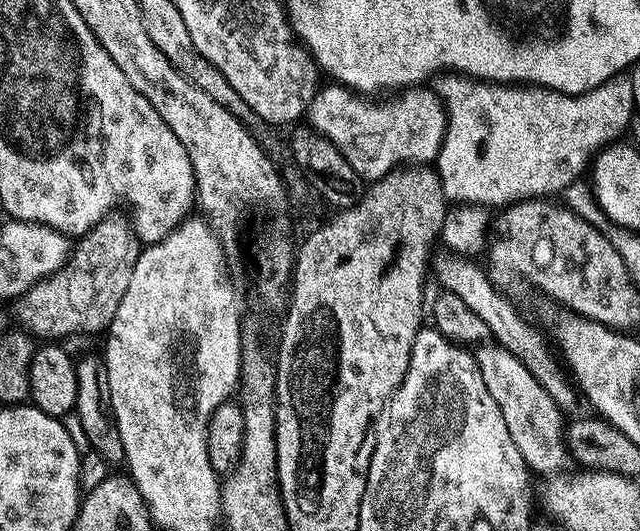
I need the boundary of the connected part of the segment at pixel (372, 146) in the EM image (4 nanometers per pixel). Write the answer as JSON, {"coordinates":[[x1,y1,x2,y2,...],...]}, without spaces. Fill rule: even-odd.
{"coordinates":[[344,84,329,85,333,86,322,85,311,100,307,111,308,125,327,136,327,140,331,140,331,144,343,152,347,164,351,164,351,168,362,179,376,180,398,169,400,164,429,164,436,159,445,139,447,115,444,102,431,88,405,88,394,93,397,94,394,98,376,102,373,99,376,97,366,96]]}

